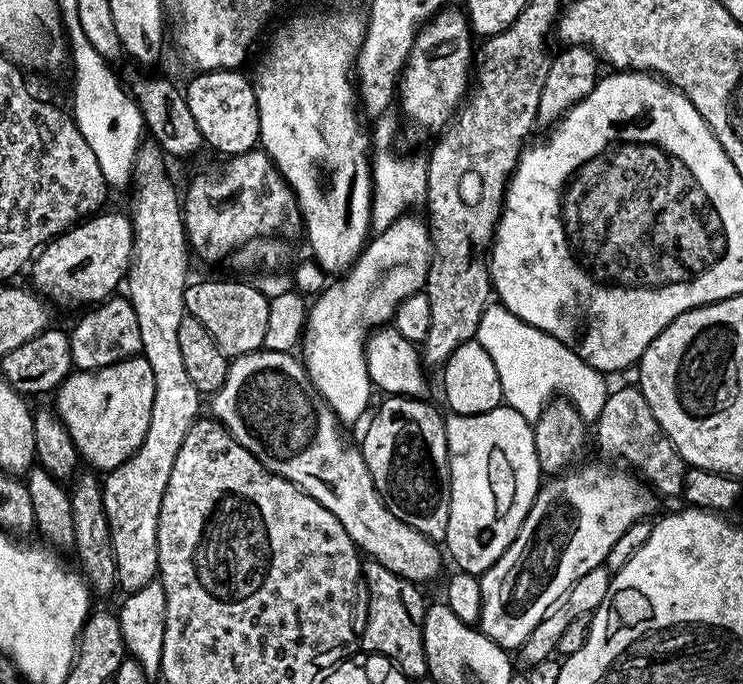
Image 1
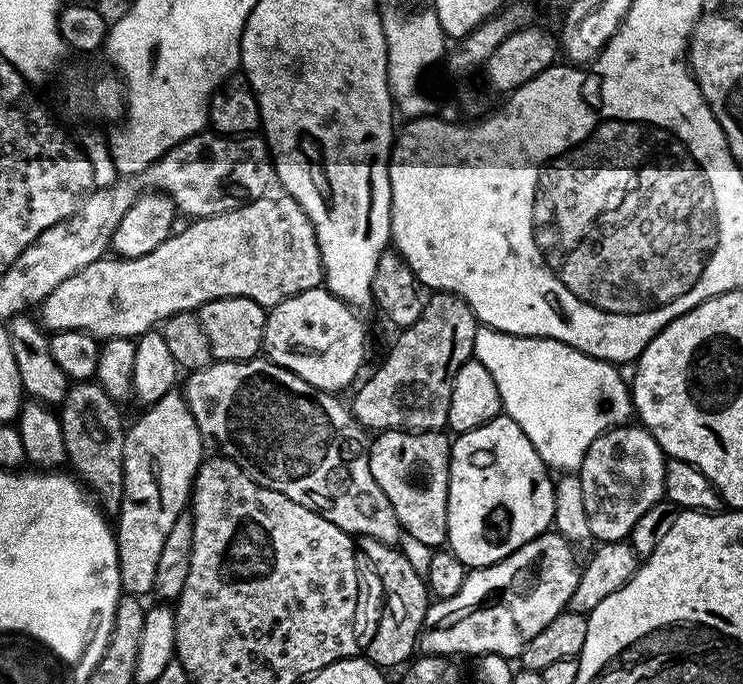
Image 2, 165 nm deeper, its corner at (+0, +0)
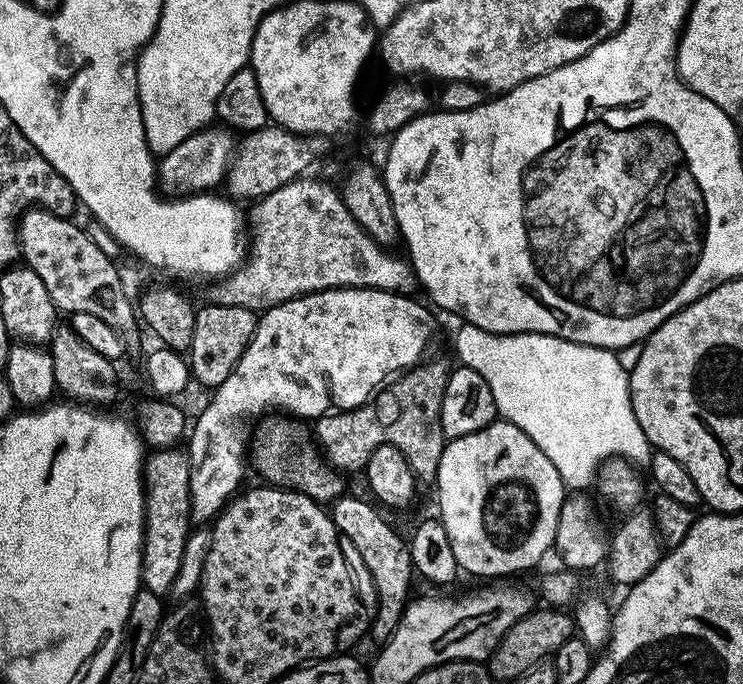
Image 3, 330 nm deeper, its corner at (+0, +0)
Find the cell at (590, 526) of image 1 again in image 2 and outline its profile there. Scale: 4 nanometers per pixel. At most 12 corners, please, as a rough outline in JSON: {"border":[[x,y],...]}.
{"border":[[549,530],[429,603],[419,651],[519,657],[580,577]]}

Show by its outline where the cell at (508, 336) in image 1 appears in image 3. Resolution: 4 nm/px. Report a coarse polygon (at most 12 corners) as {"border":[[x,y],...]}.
{"border":[[464,322],[456,356],[572,490],[652,463],[615,351]]}

